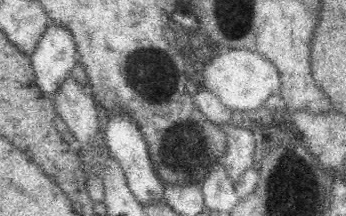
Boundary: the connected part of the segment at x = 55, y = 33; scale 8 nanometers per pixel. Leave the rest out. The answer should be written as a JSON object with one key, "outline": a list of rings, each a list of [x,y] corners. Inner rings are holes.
{"outline":[[[49,20],[32,54],[32,71],[41,93],[54,100],[58,84],[71,75],[77,60],[77,48],[71,30]]]}

